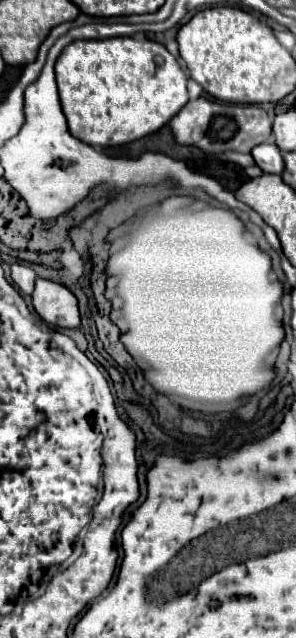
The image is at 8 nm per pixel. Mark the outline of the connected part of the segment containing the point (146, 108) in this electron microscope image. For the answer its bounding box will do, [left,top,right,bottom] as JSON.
[55,37,189,146]

